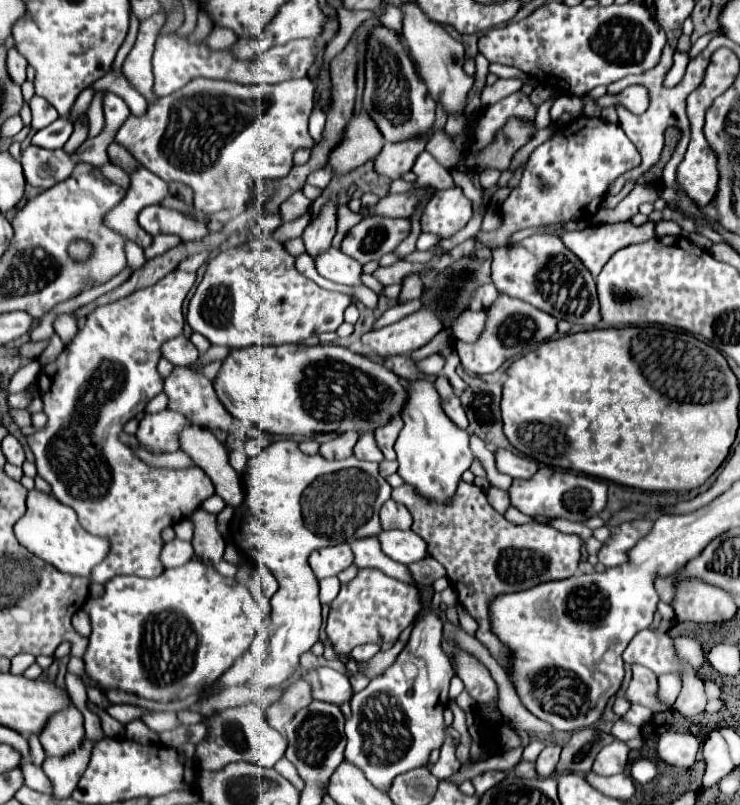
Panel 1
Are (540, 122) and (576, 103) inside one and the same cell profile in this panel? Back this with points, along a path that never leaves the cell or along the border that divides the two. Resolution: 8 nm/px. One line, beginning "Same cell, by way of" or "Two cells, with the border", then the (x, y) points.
Two cells, with the border (553, 124), (553, 121), (550, 116), (550, 108), (552, 108), (552, 104), (554, 104), (556, 98), (560, 94)

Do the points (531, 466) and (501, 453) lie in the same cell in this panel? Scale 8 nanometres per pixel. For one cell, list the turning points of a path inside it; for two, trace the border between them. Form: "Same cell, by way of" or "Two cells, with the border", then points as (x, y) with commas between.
Same cell, by way of (516, 461)

